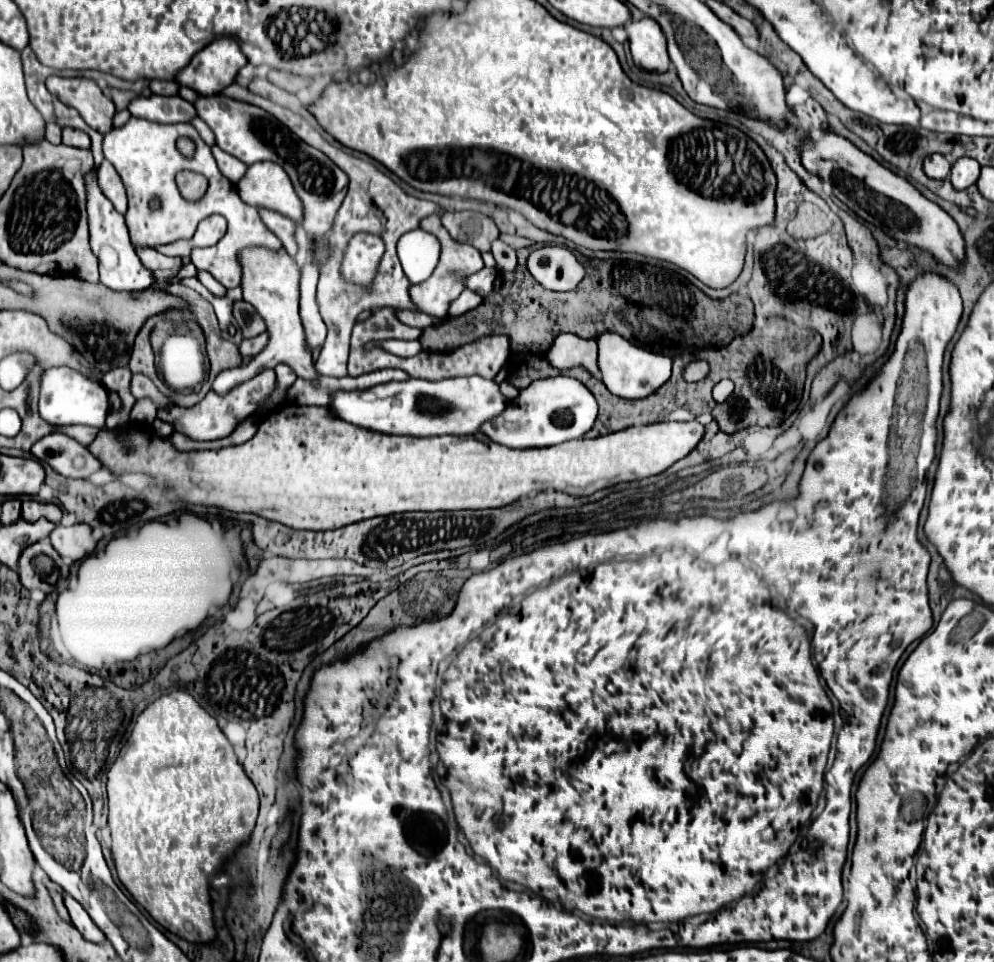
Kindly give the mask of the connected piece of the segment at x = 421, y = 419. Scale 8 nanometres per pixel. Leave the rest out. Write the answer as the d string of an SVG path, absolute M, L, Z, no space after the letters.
M480 375L450 377L440 381L408 379L390 381L364 391L334 391L330 393L330 409L352 425L386 433L386 435L474 435L486 421L492 421L508 407L508 399L500 393L494 379Z

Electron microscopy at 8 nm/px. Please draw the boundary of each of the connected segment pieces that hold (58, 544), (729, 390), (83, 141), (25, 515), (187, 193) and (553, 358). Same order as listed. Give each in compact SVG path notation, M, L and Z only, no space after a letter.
M56 525L48 539L52 547L58 551L58 555L68 561L88 557L96 547L96 541L92 539L92 529L88 525Z
M724 379L717 383L712 390L712 397L718 403L727 401L733 393L734 384L728 379Z
M62 127L62 143L74 145L80 149L90 149L90 137L86 133L70 129L70 127Z
M34 499L22 501L22 519L24 521L38 521L38 519L48 519L52 523L60 523L62 511L54 503L40 503Z
M191 171L178 173L176 184L180 194L189 201L199 200L208 187L208 181L203 175Z
M562 333L552 343L550 351L546 353L546 361L560 369L572 369L572 367L584 367L588 373L598 373L598 345L596 341L582 339L572 333Z

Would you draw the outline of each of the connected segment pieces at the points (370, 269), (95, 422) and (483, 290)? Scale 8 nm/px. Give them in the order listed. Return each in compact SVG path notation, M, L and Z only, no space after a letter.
M356 233L344 251L340 273L352 285L370 287L374 277L378 275L382 255L384 241L380 239L380 235Z
M52 367L46 369L40 377L40 403L38 411L44 421L50 425L90 425L96 429L106 427L106 417L110 413L110 399L106 397L108 391L102 383L88 379L76 369L70 367Z
M482 269L478 273L472 273L464 279L464 285L474 291L474 293L480 293L482 297L488 297L494 289L494 279L496 279L496 269Z

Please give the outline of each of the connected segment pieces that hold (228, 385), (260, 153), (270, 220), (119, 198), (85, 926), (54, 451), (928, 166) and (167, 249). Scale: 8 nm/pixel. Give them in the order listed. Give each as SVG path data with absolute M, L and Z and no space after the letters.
M262 247L254 251L242 251L242 271L244 271L244 281L242 281L242 291L244 291L244 301L250 303L256 313L262 317L266 323L266 331L270 335L266 347L250 359L248 365L236 367L236 369L226 369L220 371L212 383L212 391L216 395L226 395L230 389L238 387L240 383L256 377L264 369L274 369L280 363L286 363L300 379L306 381L316 381L318 371L314 369L312 353L308 349L304 325L300 319L300 269L294 259L290 259L284 251L262 251Z
M218 93L208 97L198 95L198 99L194 101L194 109L196 109L196 115L202 121L206 121L206 125L212 129L216 137L216 145L222 151L238 157L246 165L252 165L256 161L274 161L282 165L282 169L290 175L298 197L304 203L306 219L302 227L308 233L310 245L318 243L326 235L326 231L332 227L334 215L344 201L344 195L348 189L346 173L336 163L332 163L322 151L298 139L286 125L282 125L276 117L272 117L268 111L256 105L230 99Z
M264 207L258 209L258 215L260 215L262 223L266 223L266 227L268 227L270 231L274 231L274 235L280 237L280 241L282 241L286 253L288 253L290 257L296 257L296 253L298 253L298 243L296 243L296 223L294 223L292 219L284 217L284 215L276 213L276 211L264 209Z
M102 161L102 165L98 167L98 185L100 185L102 193L112 201L114 209L118 209L124 215L128 211L126 191L124 191L124 185L122 185L118 173L114 171L114 167L108 161Z
M62 893L62 897L64 897L64 905L66 905L68 913L70 913L72 925L74 925L84 937L88 937L88 941L94 941L94 943L104 941L104 939L102 939L102 931L94 925L94 921L90 919L90 915L84 911L84 907L82 907L76 899L72 899L68 893Z
M50 433L38 439L30 451L38 461L48 463L64 477L84 479L102 467L84 445L62 433Z
M940 153L928 155L924 159L924 173L932 179L946 179L950 175L950 169L952 169L952 165Z
M174 241L174 243L168 243L168 245L158 245L154 249L158 249L164 255L186 259L186 257L190 257L190 253L192 253L194 247L188 247L188 241Z

